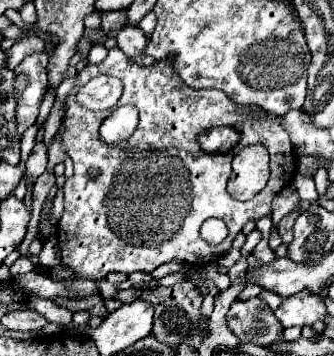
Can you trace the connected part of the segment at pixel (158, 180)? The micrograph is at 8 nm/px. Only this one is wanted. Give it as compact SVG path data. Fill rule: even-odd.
M115 47L99 65L85 65L75 89L65 101L63 117L63 145L73 159L75 173L65 183L65 213L59 219L59 247L61 265L75 273L75 281L67 289L75 291L77 299L99 293L97 283L105 281L113 271L127 275L133 271L153 271L171 259L189 265L209 265L231 249L235 235L245 223L271 215L275 195L297 171L289 135L275 115L263 121L245 119L247 106L233 103L223 91L187 87L171 69L169 59L145 67L133 63ZM95 75L115 75L121 79L123 95L115 107L135 105L139 109L139 125L121 147L109 147L99 141L99 125L111 115L111 109L91 111L81 107L75 99L75 89L83 87ZM217 125L229 125L239 131L235 151L259 141L269 151L271 177L263 191L249 201L235 201L225 189L235 151L215 155L199 151L195 133ZM91 169L99 169L95 179L89 177ZM209 217L223 219L229 227L229 235L219 245L209 245L199 235L201 223Z

